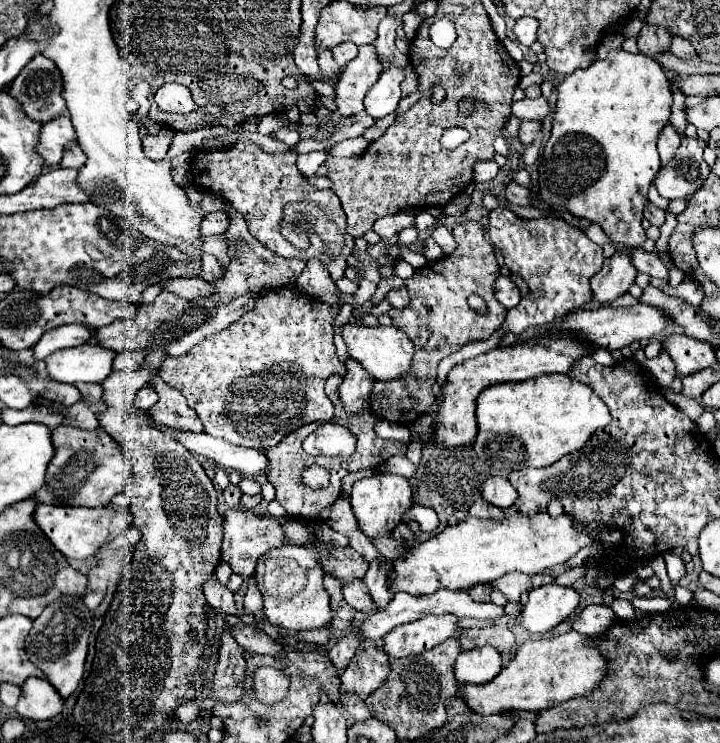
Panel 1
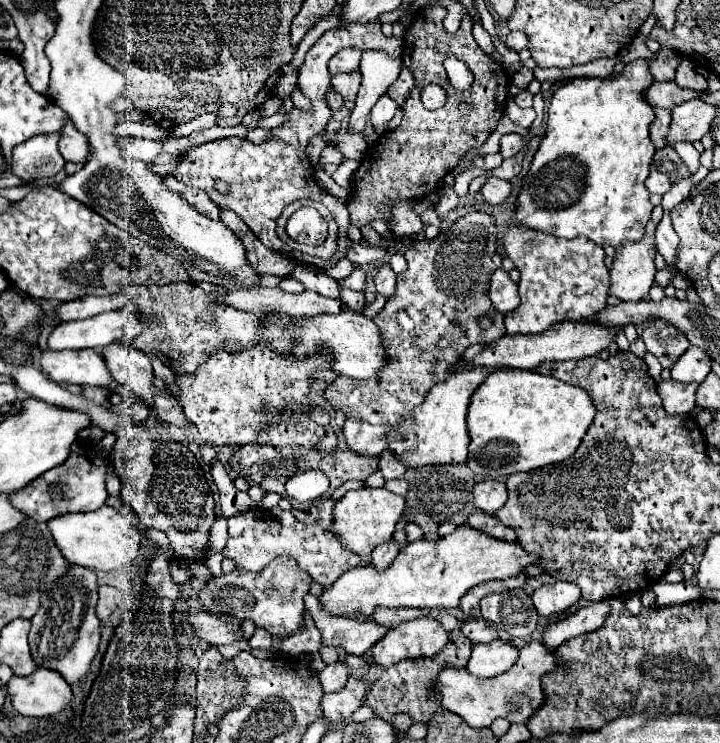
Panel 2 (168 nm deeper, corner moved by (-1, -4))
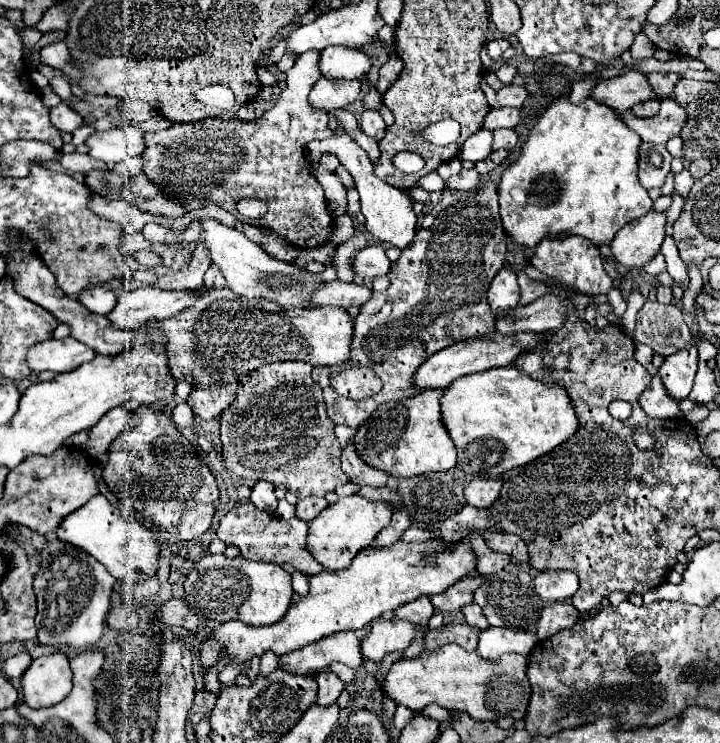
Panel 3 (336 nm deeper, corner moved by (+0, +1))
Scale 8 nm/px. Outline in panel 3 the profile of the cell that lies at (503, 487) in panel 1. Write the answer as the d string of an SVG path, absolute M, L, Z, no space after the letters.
M476 478L464 488L464 498L474 508L488 508L494 504L496 496L500 494L502 480L492 478Z

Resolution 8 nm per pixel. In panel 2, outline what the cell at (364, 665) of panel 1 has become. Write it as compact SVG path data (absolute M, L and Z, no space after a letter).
M349 677L347 685L341 691L323 695L323 701L321 701L323 717L331 719L335 723L347 721L347 717L363 705L369 687L371 687L371 683L365 683L363 679Z

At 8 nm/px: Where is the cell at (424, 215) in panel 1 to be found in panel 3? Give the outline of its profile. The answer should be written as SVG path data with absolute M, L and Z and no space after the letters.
M338 132L336 136L332 138L324 138L324 140L318 140L318 142L310 142L306 146L306 158L308 162L314 166L318 164L320 156L322 154L336 154L340 164L352 174L354 182L356 182L356 190L360 194L360 204L362 204L362 214L366 218L364 226L366 230L374 236L374 240L378 242L388 242L400 250L408 248L412 244L412 238L416 234L416 214L412 212L412 204L410 204L410 198L406 192L402 190L396 190L394 186L386 184L384 180L380 180L376 174L374 174L374 166L372 162L368 160L366 152L356 144L352 142L350 134L346 132Z

